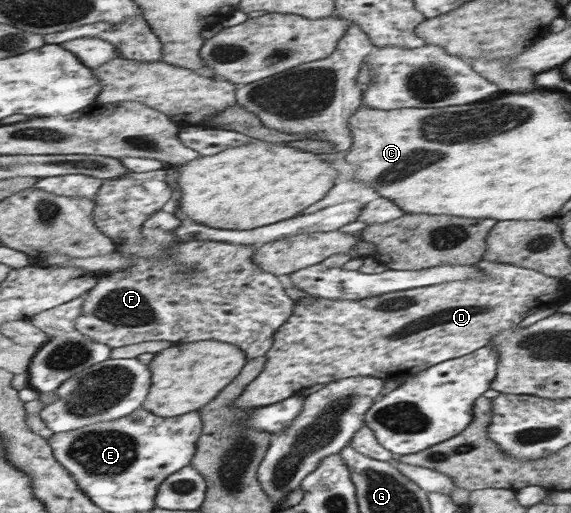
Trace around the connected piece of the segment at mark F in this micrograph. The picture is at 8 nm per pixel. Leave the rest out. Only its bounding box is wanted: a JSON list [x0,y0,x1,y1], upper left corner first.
[75,240,297,361]

